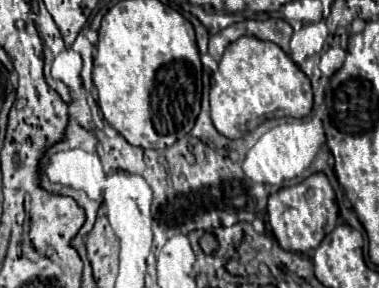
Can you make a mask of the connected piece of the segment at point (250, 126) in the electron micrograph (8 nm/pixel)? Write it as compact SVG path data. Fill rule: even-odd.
M243 36L227 46L209 98L215 128L231 140L243 138L269 118L305 118L313 106L311 82L299 66L277 44L253 36Z

